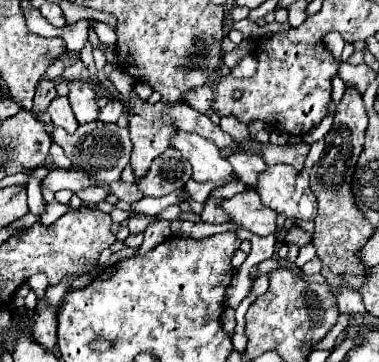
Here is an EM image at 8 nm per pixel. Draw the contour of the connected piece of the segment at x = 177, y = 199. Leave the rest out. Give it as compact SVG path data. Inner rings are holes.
M175 190L173 194L169 194L169 196L161 196L161 198L143 198L143 200L139 200L139 202L135 202L133 204L133 210L135 212L143 212L143 214L147 214L147 216L155 216L157 212L161 212L163 208L167 208L167 206L173 206L173 204L181 204L183 202L183 198L181 198L181 190Z

